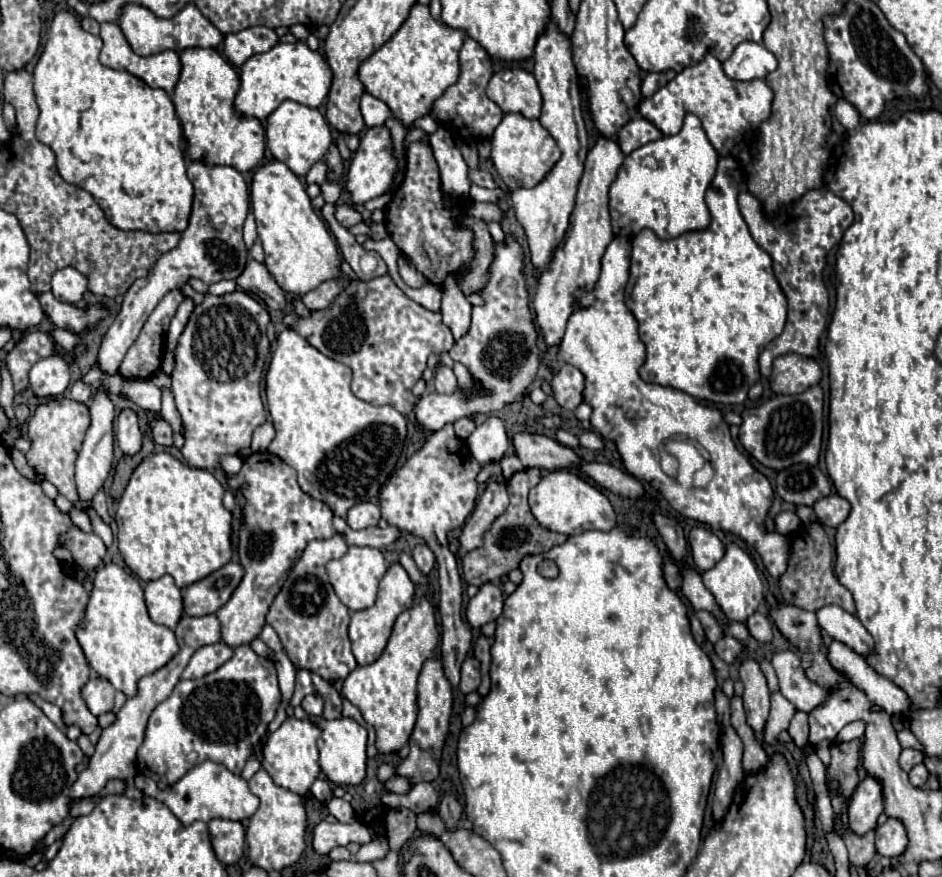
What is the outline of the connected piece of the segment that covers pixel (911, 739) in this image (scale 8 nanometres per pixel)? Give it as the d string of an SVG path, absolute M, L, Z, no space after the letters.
M909 729L897 731L897 739L899 739L901 747L913 747L913 749L921 749L923 751L923 745L917 741L917 737Z

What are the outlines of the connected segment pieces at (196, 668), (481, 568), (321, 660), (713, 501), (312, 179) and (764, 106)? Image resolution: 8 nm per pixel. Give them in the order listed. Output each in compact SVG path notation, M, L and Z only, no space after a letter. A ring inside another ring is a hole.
M223 641L213 643L213 645L203 645L193 653L181 679L201 679L207 673L215 671L217 667L221 667L231 657L233 657L233 647L229 647Z
M523 469L517 471L509 481L507 481L507 491L509 491L509 507L505 509L503 515L499 515L495 519L495 523L491 525L491 529L485 535L485 541L479 549L473 549L471 553L467 553L463 557L463 579L469 585L483 585L483 583L491 583L491 581L499 581L503 575L507 575L509 571L519 567L519 561L525 555L531 553L543 553L549 551L555 545L561 545L567 537L561 533L553 533L543 529L531 515L529 511L529 503L527 503L527 493L531 487L535 487L541 479L541 471L539 469Z
M333 535L331 539L315 539L307 543L303 559L299 557L267 613L267 623L279 635L281 647L291 663L297 669L307 669L321 675L325 681L343 681L357 667L347 635L349 609L339 601L325 575L327 561L343 557L347 549L349 547L343 535Z
M617 235L609 243L609 247L605 249L605 253L601 257L601 275L599 275L595 287L589 291L577 289L573 295L575 297L575 301L573 301L575 311L571 313L571 317L567 321L565 335L559 343L559 359L577 367L585 375L585 403L593 407L591 425L595 431L599 431L599 435L603 439L613 441L617 445L617 451L621 453L623 465L633 477L637 477L643 483L649 483L653 489L657 489L677 513L685 515L689 519L701 521L701 523L709 525L711 529L723 529L727 533L741 537L747 545L751 545L761 555L767 571L773 577L781 577L785 573L785 563L789 561L789 537L765 529L765 517L767 517L767 511L773 503L773 487L771 487L769 479L765 475L761 475L747 461L747 457L737 451L737 447L729 435L729 425L723 419L723 413L717 407L707 407L707 405L697 403L695 397L691 397L683 391L677 391L671 387L661 387L655 383L645 383L639 377L639 367L641 367L645 345L641 343L641 339L637 339L637 321L633 319L633 313L625 305L625 285L629 281L629 259L631 259L631 239L625 235ZM673 433L685 433L685 435L697 439L709 451L715 475L707 487L703 487L703 489L691 487L693 473L699 467L703 467L703 457L697 453L697 449L691 443L683 443L683 441L669 441L667 443L667 451L673 453L679 461L677 481L669 479L661 471L659 445L663 443L663 439L667 439Z
M319 161L319 163L315 163L313 167L311 167L311 171L307 173L307 183L317 183L317 185L321 185L323 181L325 181L325 173L327 173L327 169L325 169L325 163L323 161Z
M705 55L705 59L693 67L683 69L675 79L661 87L653 97L643 99L639 111L645 119L657 125L663 135L679 133L687 113L693 113L701 119L701 125L707 133L707 139L715 147L719 157L739 155L753 141L759 125L771 115L773 91L763 79L753 81L735 81L723 73L721 61L715 55Z

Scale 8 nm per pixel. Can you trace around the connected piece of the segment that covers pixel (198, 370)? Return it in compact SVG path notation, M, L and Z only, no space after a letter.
M233 291L221 297L205 295L203 303L197 305L177 341L175 367L173 367L173 397L181 413L185 427L185 445L181 449L187 465L199 469L217 469L219 457L225 453L235 455L239 449L251 445L253 431L267 421L267 411L261 401L261 375L265 359L269 355L267 339L269 313L245 291Z

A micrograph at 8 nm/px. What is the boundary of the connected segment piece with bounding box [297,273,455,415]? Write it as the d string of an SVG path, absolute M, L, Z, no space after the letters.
M387 273L371 281L349 281L327 309L311 311L309 317L299 317L297 333L305 335L305 339L309 339L313 347L325 351L325 355L329 355L331 359L337 359L339 363L345 363L353 369L351 389L359 399L373 405L391 405L403 415L409 415L417 403L417 397L411 393L411 387L417 379L421 379L429 355L449 351L455 343L449 327L441 321L441 313L429 311L417 301L409 299Z

